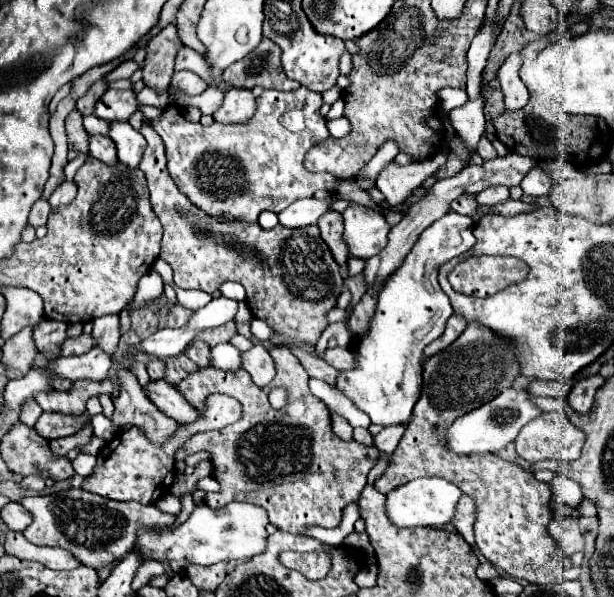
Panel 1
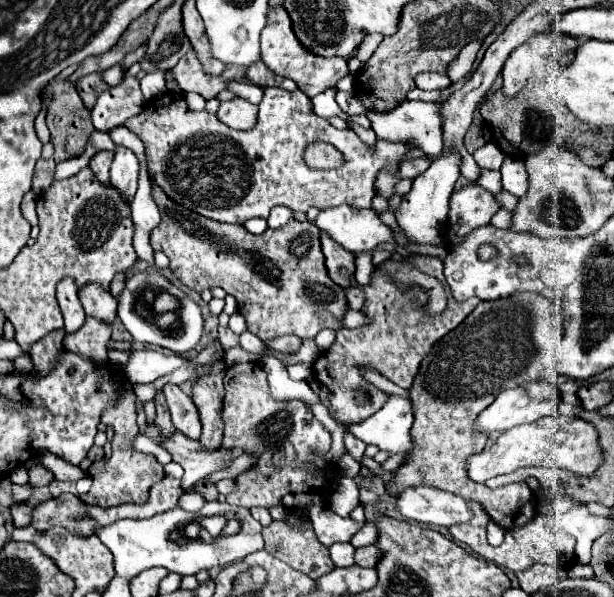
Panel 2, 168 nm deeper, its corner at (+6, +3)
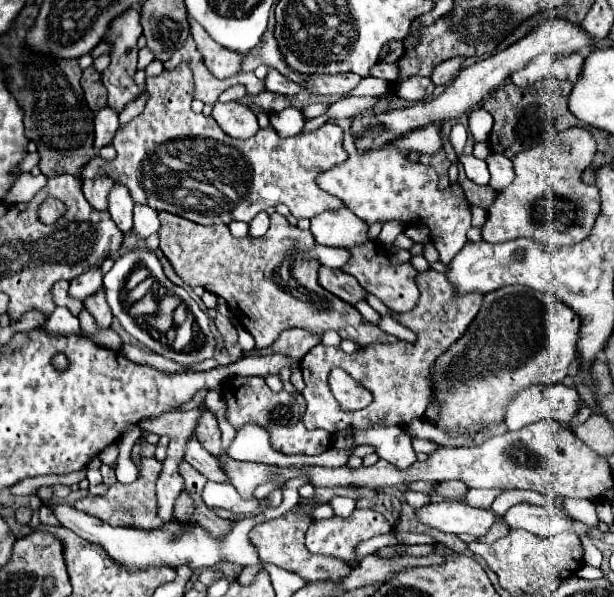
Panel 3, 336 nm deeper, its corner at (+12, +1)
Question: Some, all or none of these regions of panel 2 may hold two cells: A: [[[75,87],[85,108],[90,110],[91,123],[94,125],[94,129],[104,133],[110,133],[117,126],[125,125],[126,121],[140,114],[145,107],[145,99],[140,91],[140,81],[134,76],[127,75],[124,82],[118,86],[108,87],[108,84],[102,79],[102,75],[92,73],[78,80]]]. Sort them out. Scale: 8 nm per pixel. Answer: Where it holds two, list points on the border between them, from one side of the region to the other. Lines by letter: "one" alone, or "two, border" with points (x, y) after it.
A: two, border (109, 87), (97, 96), (90, 109)

